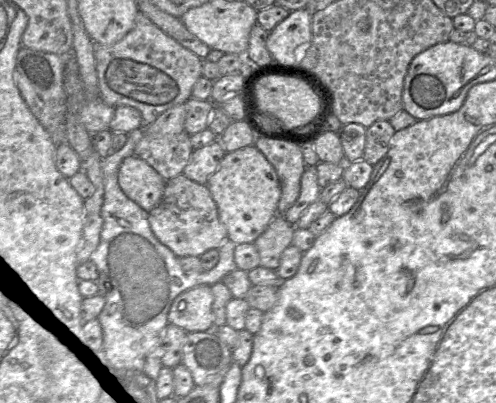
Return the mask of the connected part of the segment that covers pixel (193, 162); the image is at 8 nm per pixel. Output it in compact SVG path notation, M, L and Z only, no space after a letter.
M219 140L195 149L183 174L189 179L207 185L209 178L218 169L226 151Z

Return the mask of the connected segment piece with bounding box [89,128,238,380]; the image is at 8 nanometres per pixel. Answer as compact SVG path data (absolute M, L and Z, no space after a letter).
M139 128L128 133L125 145L115 150L101 160L101 166L105 185L104 200L104 225L101 232L101 240L97 249L90 258L96 263L99 270L99 292L106 299L102 310L108 330L106 356L117 361L126 362L142 369L149 377L157 380L159 372L163 368L162 357L164 355L164 337L169 325L168 314L175 298L194 287L201 285L214 285L223 280L230 272L237 269L234 260L236 243L227 239L219 248L219 262L217 265L203 272L187 272L179 261L179 257L167 246L161 243L151 230L149 212L131 200L122 190L118 181L119 168L122 161L135 153L137 143L144 136L144 128Z

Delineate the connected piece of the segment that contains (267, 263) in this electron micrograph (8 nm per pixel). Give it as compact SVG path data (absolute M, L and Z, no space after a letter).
M284 215L274 217L267 229L254 242L260 256L260 266L278 269L283 251L292 245L295 227L284 218Z

